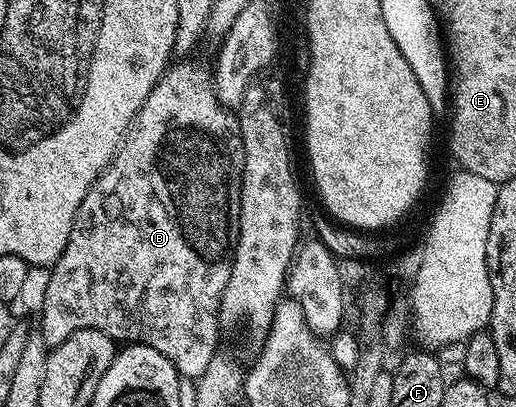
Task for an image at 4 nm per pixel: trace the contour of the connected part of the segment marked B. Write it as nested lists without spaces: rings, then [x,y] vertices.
[[[175,61],[164,71],[163,76],[153,85],[149,97],[145,97],[145,105],[133,117],[130,129],[124,133],[111,162],[99,174],[97,181],[85,193],[85,201],[81,201],[81,209],[77,209],[77,217],[73,221],[73,229],[69,233],[69,241],[55,263],[50,264],[51,276],[46,290],[45,313],[63,313],[65,333],[72,334],[81,329],[97,329],[109,338],[122,341],[124,344],[144,343],[157,353],[165,356],[178,369],[184,380],[197,381],[205,369],[209,369],[209,361],[217,354],[215,347],[219,343],[221,328],[219,325],[219,302],[225,285],[229,285],[229,275],[233,269],[235,250],[239,240],[239,222],[241,221],[241,189],[243,188],[243,170],[245,169],[245,149],[241,141],[239,120],[234,110],[221,105],[215,96],[215,81],[210,66],[203,63],[187,63],[191,61]]]

